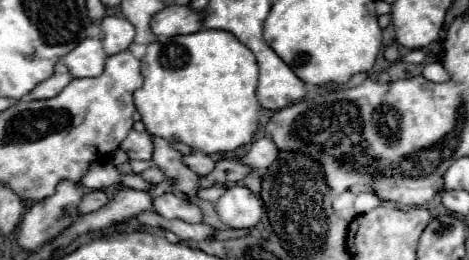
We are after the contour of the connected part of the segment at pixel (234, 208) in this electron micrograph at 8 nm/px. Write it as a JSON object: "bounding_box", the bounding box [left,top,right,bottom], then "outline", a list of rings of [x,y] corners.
{"bounding_box":[215,185,263,229],"outline":[[[235,185],[229,187],[215,203],[219,219],[227,227],[235,229],[251,229],[259,223],[263,215],[263,201],[253,195],[247,187]]]}

